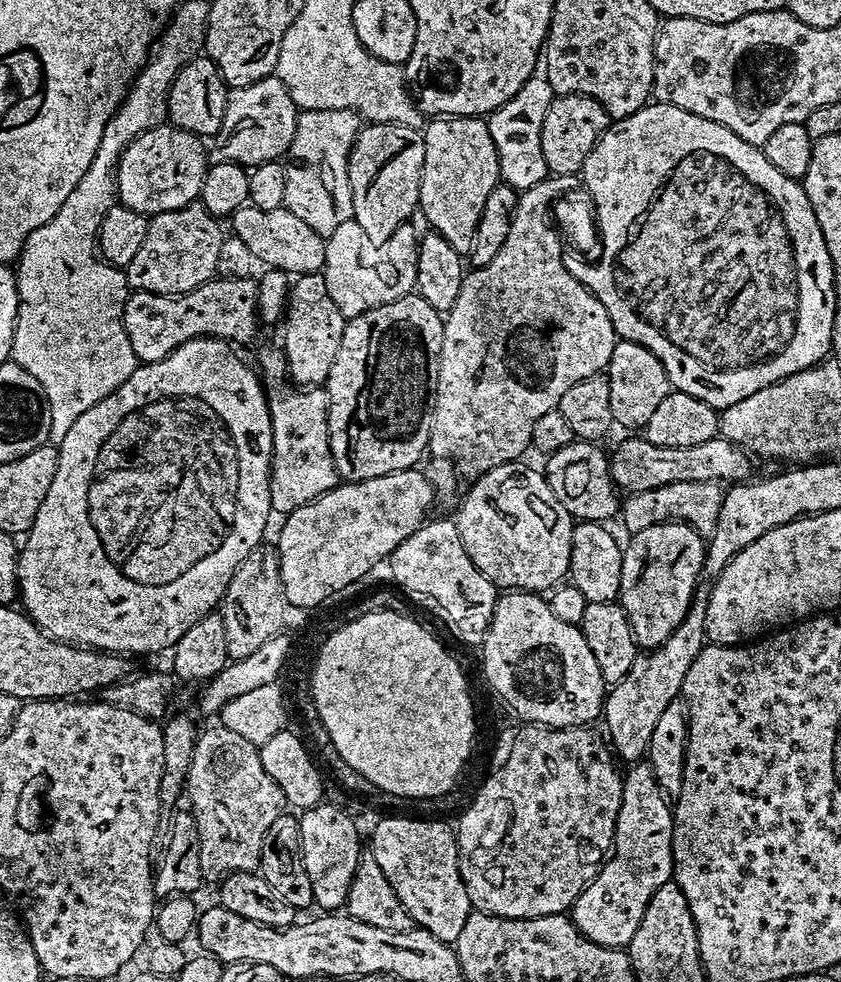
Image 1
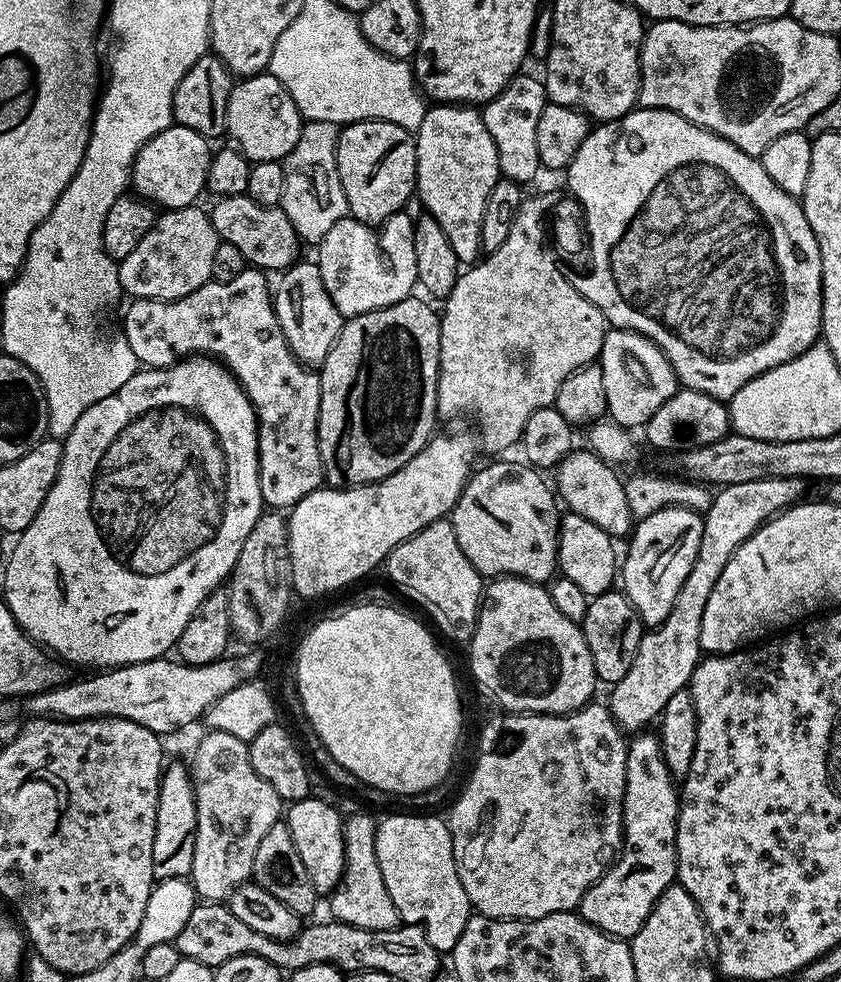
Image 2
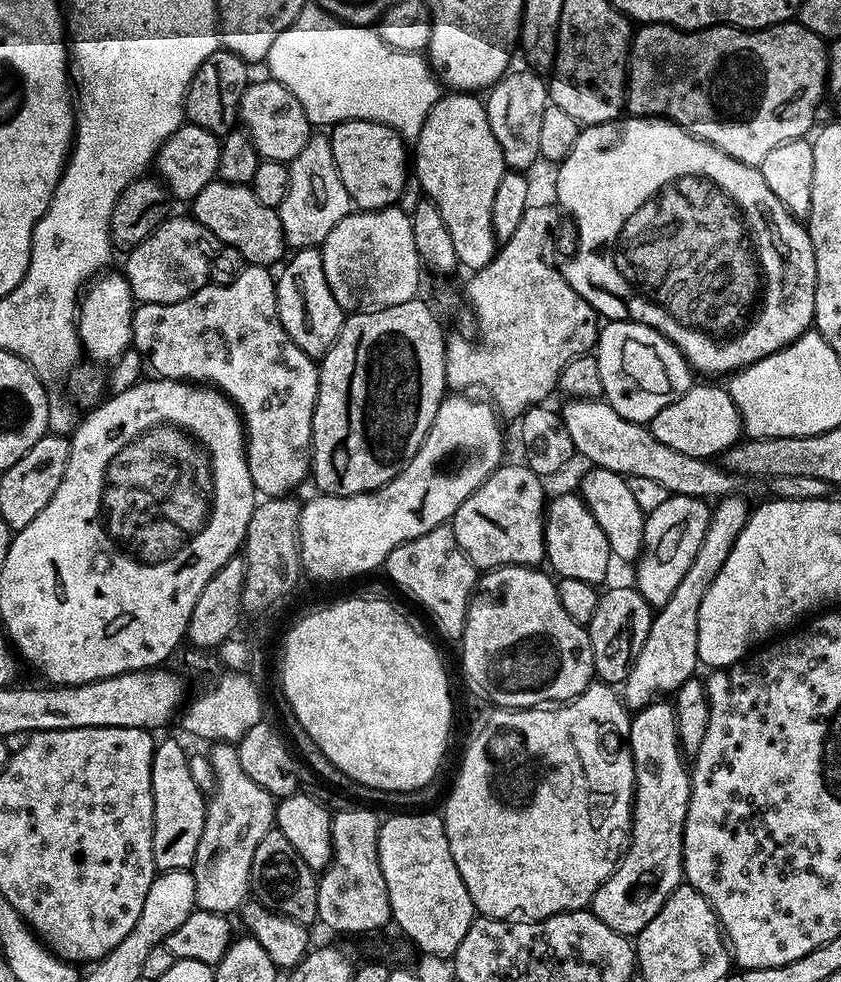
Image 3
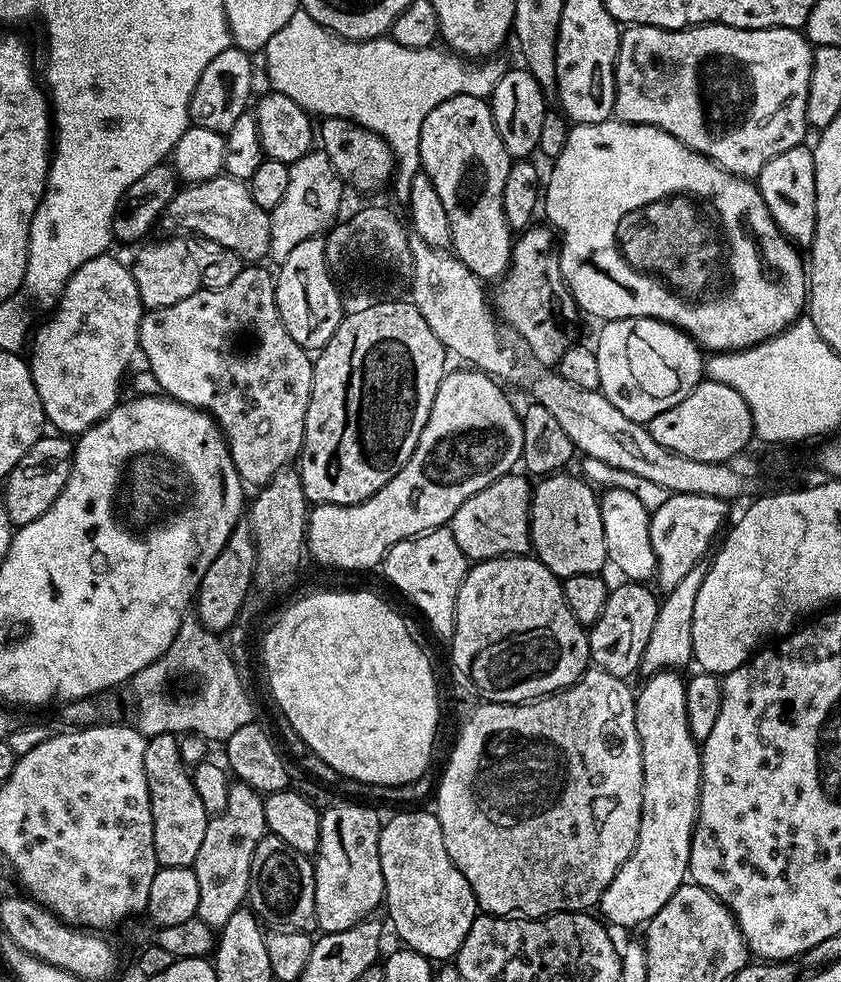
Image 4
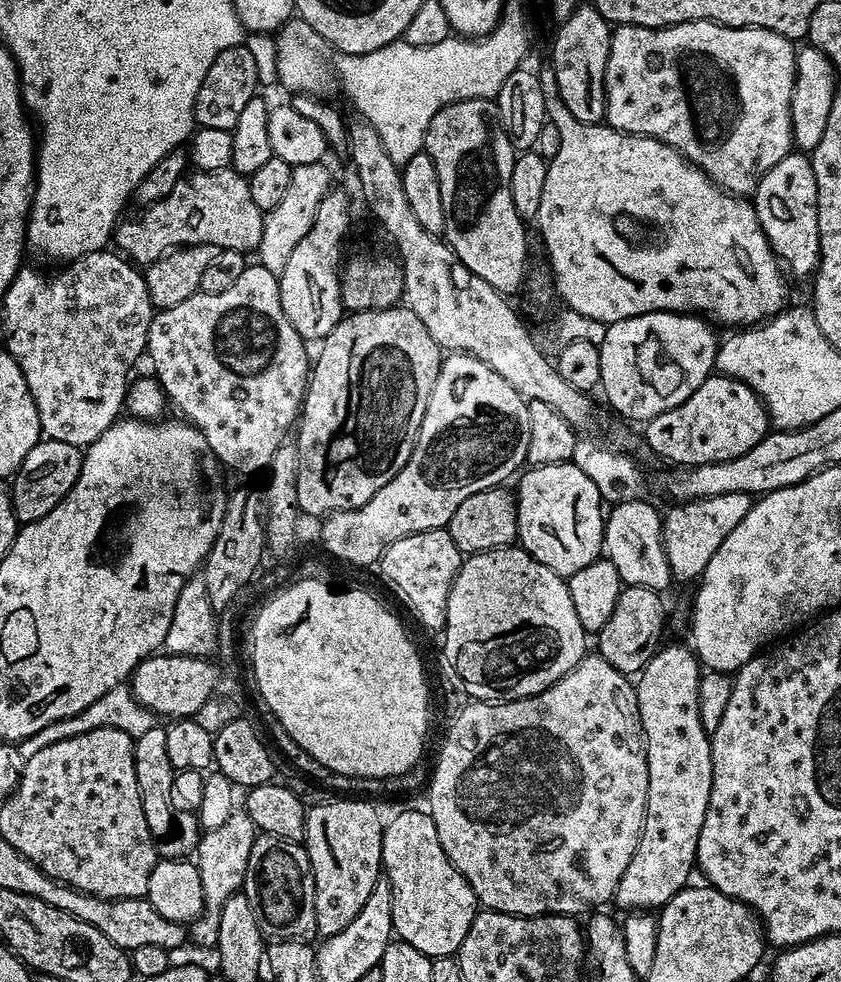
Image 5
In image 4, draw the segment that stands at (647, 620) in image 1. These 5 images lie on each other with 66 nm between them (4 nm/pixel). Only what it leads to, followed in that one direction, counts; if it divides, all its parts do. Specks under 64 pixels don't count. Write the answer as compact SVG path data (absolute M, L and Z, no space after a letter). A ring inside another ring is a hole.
M674 492L668 495L666 502L651 513L652 521L650 522L650 542L654 546L654 554L656 555L656 574L655 583L660 583L659 591L667 594L670 590L674 590L674 586L678 586L678 582L682 582L682 578L686 578L686 574L690 574L690 570L694 570L694 566L701 563L708 552L708 547L712 544L712 539L720 532L720 527L724 524L724 519L728 516L729 501L722 498L714 498L706 494L682 494Z

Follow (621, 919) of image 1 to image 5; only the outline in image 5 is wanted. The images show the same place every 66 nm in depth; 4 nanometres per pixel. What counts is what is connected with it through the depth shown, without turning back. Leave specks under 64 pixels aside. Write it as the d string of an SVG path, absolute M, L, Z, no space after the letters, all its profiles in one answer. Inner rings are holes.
M667 644L657 648L634 684L644 739L648 746L648 797L638 850L634 850L634 858L630 858L630 866L626 866L626 874L622 874L616 887L614 904L623 910L659 910L689 883L688 875L692 868L694 872L697 867L698 834L710 802L712 741L702 726L702 720L698 718L698 686L702 665L691 647Z

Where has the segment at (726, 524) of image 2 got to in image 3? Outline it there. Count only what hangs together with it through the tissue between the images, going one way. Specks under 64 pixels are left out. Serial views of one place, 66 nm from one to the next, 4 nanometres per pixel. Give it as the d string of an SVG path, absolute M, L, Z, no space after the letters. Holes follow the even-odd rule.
M724 496L715 501L712 517L706 528L706 538L702 538L702 546L698 546L698 554L694 554L694 562L690 562L690 570L674 594L670 594L670 602L666 602L653 615L650 634L646 634L646 642L642 645L642 654L634 662L630 674L622 685L622 699L629 709L639 710L647 704L675 693L682 682L693 679L697 675L696 668L700 664L698 658L698 606L702 606L702 598L706 598L706 590L710 590L710 582L718 578L718 570L726 562L738 534L748 521L750 504L743 496Z

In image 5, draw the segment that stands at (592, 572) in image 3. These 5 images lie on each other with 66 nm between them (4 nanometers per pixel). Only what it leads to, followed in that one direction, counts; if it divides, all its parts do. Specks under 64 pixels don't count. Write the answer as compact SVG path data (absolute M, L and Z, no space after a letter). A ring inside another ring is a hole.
M574 463L532 466L519 473L520 485L514 488L516 498L516 535L519 547L525 548L542 566L550 566L565 578L578 574L590 562L601 559L604 549L606 508L598 494L598 486L578 470Z

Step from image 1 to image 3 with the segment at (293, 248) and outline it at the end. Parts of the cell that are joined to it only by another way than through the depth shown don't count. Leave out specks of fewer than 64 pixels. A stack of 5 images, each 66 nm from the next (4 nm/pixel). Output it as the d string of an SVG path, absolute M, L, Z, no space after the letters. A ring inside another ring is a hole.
M217 178L193 198L190 208L193 220L206 226L206 230L210 230L210 234L214 234L221 245L238 250L238 254L242 254L248 264L273 266L285 259L286 245L280 213L270 206L262 206L262 202L254 198L249 185L227 184Z

